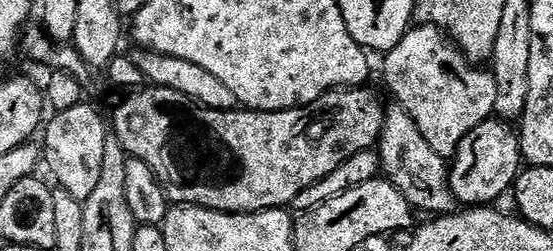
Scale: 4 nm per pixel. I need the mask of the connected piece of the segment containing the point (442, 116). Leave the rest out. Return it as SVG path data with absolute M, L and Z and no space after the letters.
M431 24L410 27L399 43L384 53L385 84L392 99L406 108L435 154L452 158L457 147L484 120L494 115L495 78L492 72L466 60L444 32Z

